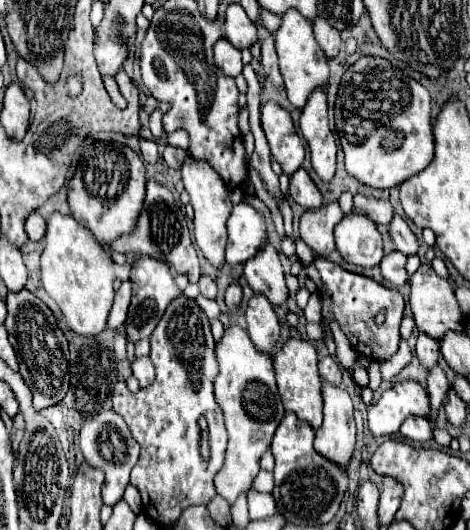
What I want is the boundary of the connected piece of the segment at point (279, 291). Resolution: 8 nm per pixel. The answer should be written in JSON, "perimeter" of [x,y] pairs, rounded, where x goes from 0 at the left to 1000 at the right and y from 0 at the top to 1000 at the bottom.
{"perimeter":[[[564,458],[555,466],[555,477],[547,477],[538,492],[521,492],[517,519],[534,545],[543,553],[568,557],[581,575],[598,575],[615,560],[594,477],[581,470],[577,458]]]}

